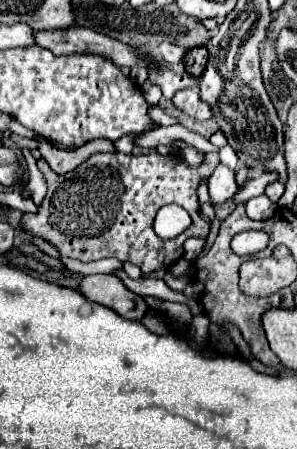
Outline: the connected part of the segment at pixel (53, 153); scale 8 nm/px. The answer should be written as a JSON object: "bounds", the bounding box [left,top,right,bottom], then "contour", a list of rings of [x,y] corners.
{"bounds":[38,140,116,174],"contour":[[[38,140],[38,142],[40,142],[42,158],[50,164],[50,168],[52,168],[56,174],[72,172],[74,168],[78,168],[82,162],[86,162],[86,160],[88,160],[92,154],[96,154],[96,152],[116,152],[110,140],[94,140],[94,142],[88,142],[88,144],[84,144],[80,150],[74,150],[74,152],[58,150],[58,148],[50,146],[50,144],[44,142],[44,140]]]}

